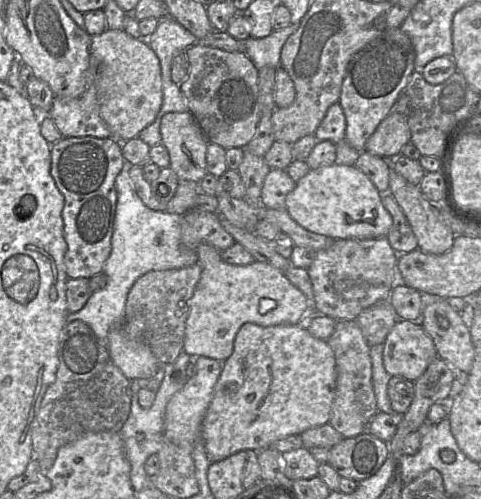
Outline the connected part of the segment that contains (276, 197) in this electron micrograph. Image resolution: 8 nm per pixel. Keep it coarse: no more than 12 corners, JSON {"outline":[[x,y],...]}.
{"outline":[[271,169],[263,183],[261,205],[286,210],[295,185],[286,170]]}

